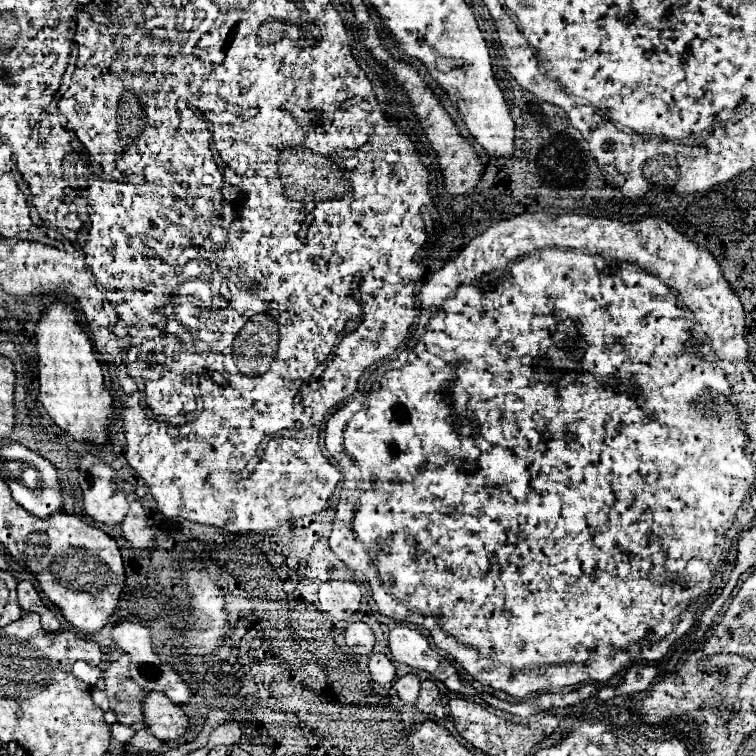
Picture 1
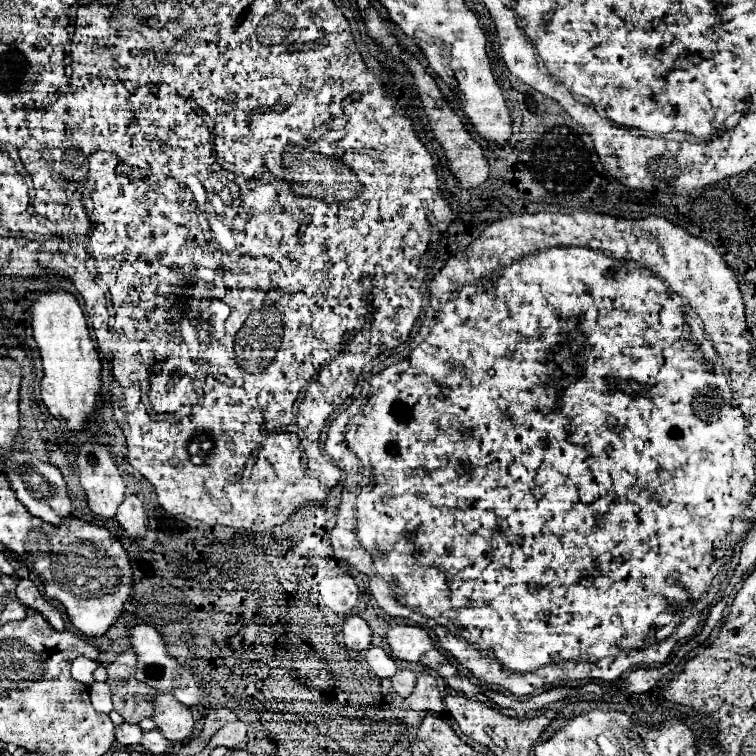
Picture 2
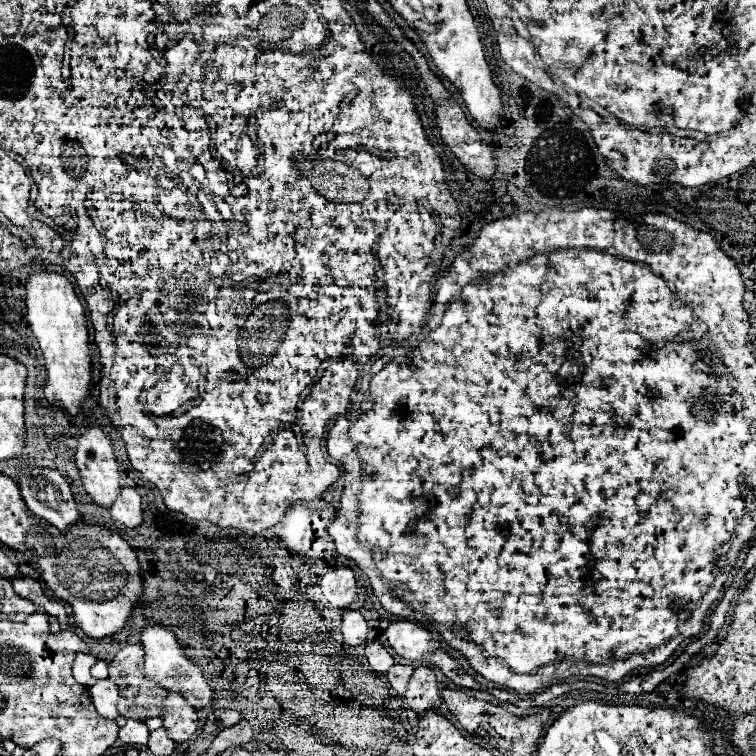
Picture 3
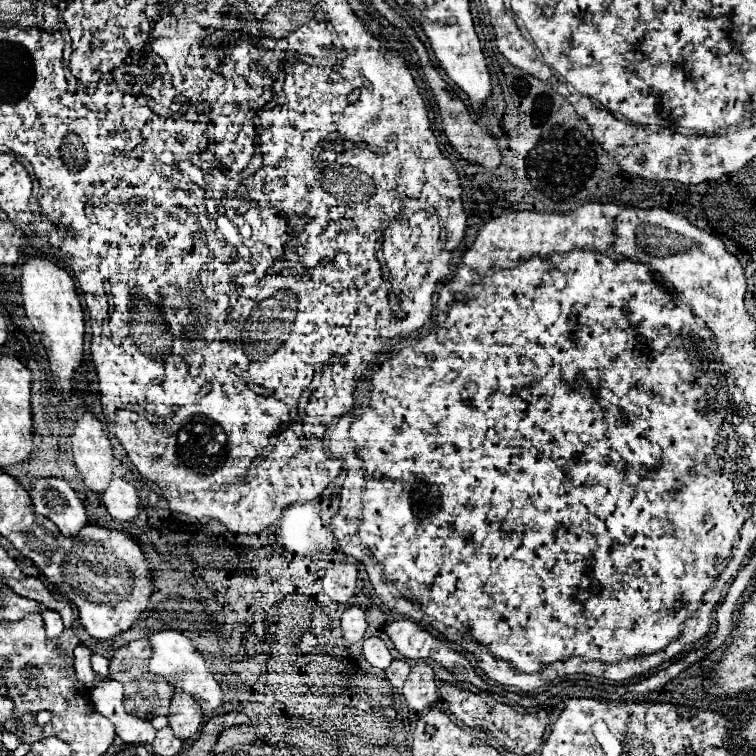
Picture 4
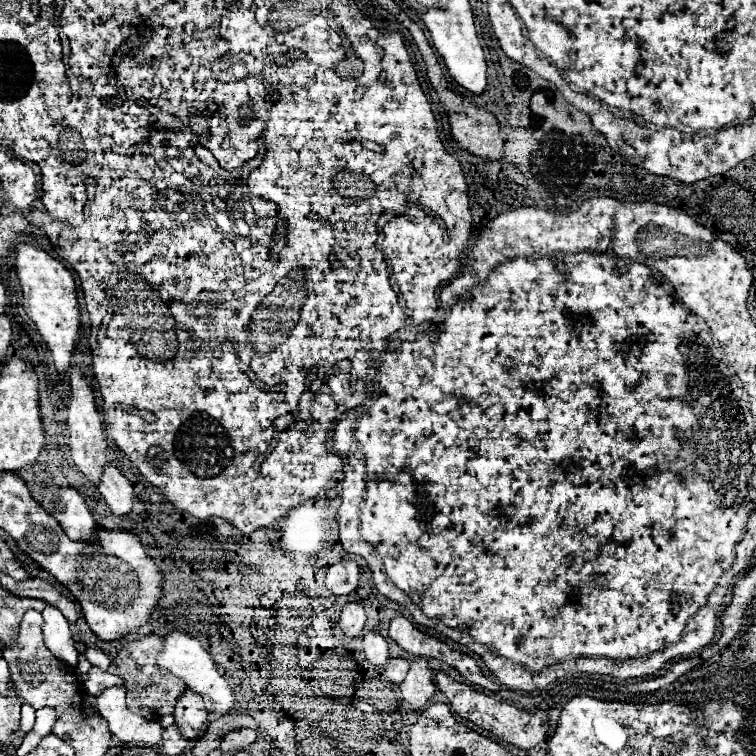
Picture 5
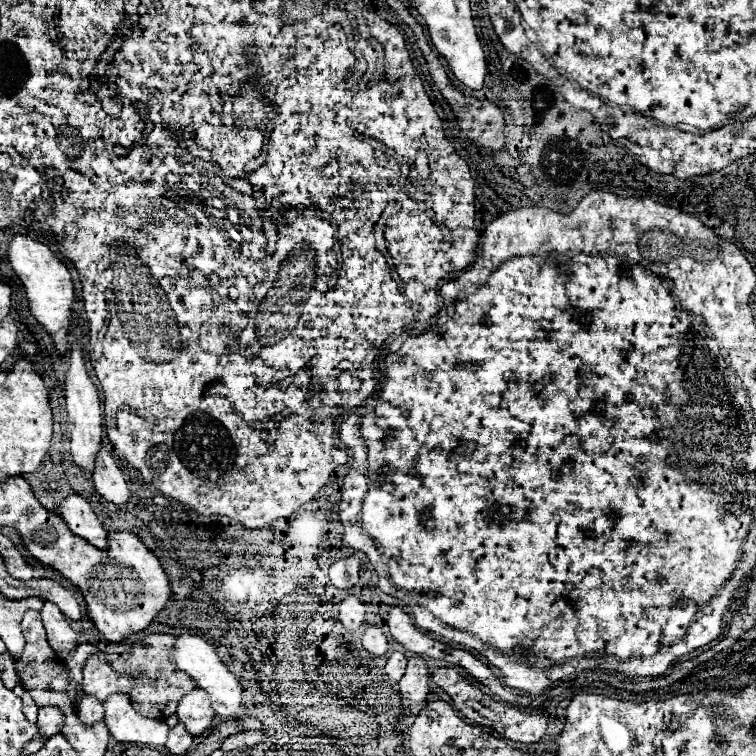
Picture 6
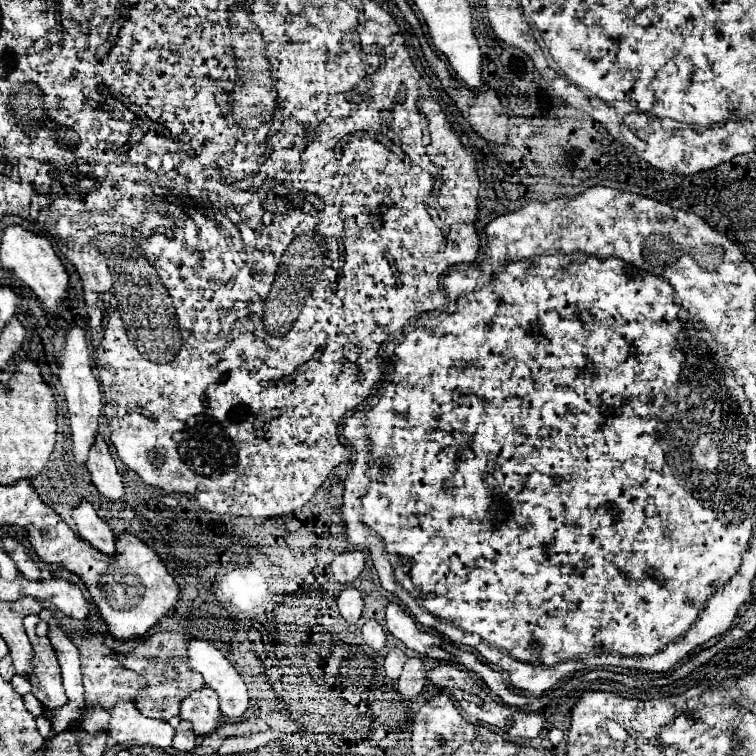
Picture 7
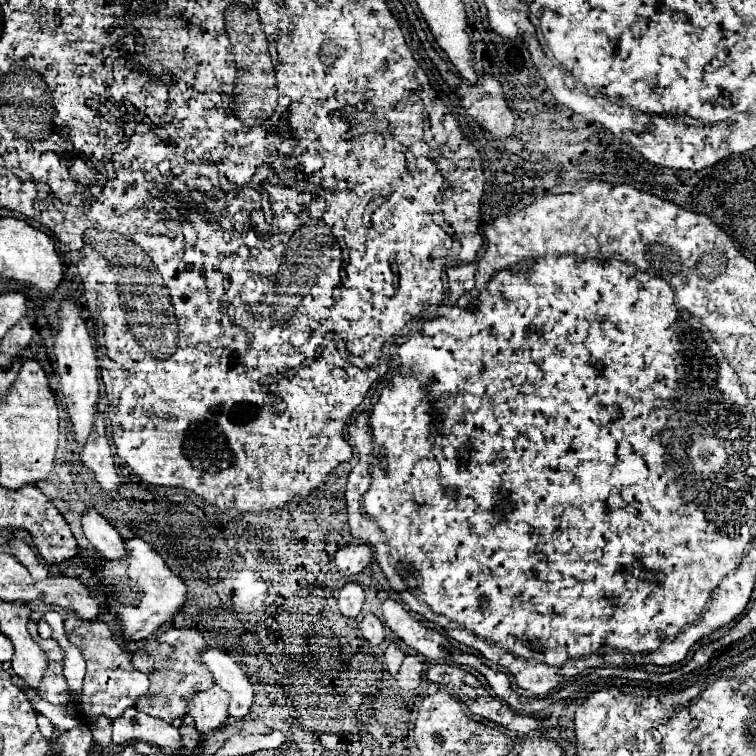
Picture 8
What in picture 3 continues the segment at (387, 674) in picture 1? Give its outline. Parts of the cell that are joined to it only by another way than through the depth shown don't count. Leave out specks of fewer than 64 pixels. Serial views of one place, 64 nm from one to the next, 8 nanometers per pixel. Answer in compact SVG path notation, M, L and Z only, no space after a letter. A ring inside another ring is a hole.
M378 640L366 642L364 654L368 656L368 662L372 664L372 670L375 672L384 672L385 674L395 664L394 657L382 644L378 644Z

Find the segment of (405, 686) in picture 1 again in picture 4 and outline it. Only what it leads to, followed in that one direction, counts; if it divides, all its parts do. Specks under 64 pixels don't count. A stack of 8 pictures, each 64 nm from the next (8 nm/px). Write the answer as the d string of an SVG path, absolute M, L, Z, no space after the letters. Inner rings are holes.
M392 660L392 664L386 670L386 676L394 688L402 688L408 672L410 672L410 664L406 660Z

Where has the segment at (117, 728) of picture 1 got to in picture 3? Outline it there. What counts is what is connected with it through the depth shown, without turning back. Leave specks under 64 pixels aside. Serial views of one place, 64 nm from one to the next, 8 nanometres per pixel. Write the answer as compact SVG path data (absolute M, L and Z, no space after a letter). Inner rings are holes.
M126 718L126 724L119 729L118 738L124 744L146 746L150 730L143 721L130 720Z

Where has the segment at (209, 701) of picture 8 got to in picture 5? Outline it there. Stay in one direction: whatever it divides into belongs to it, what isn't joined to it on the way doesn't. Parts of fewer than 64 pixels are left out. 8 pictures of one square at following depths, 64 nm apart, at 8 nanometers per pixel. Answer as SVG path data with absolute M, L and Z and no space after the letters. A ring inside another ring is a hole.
M186 690L184 696L180 696L180 700L176 702L174 720L186 738L196 738L204 732L206 722L208 722L208 714L210 712L204 708L202 696L192 690Z

